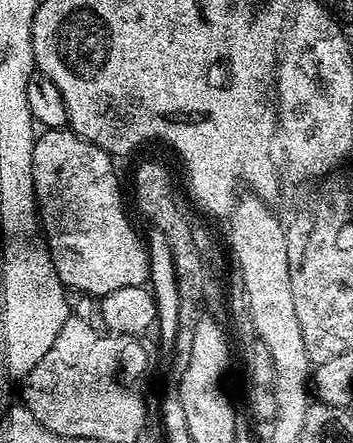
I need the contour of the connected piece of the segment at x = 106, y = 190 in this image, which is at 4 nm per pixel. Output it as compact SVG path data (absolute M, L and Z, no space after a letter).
M67 127L50 128L41 133L32 142L32 190L42 236L48 246L48 258L54 262L57 281L65 289L72 291L73 288L93 298L110 294L110 290L118 290L122 286L143 285L149 279L148 251L141 233L132 229L124 213L120 180L112 165L113 157Z

